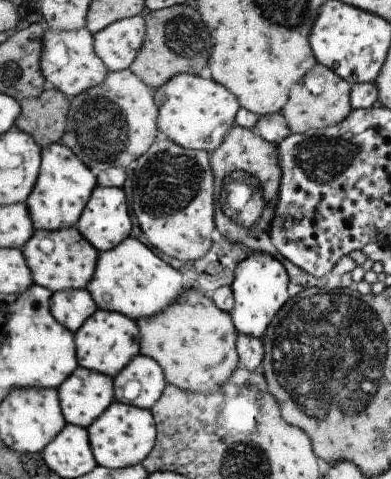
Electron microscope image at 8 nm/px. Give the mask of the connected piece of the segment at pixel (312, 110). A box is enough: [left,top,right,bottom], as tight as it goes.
[279,62,352,134]

